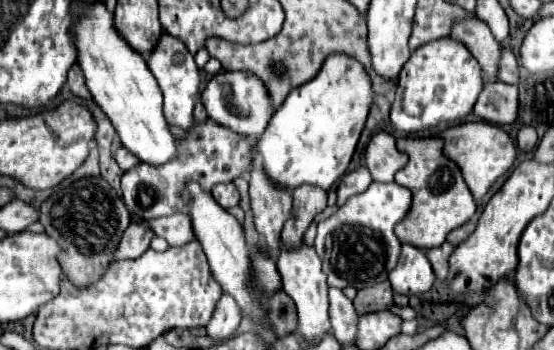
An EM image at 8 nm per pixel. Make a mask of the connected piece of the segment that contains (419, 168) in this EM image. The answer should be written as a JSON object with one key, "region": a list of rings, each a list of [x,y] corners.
{"region":[[[405,137],[397,141],[397,149],[409,155],[409,163],[397,171],[395,183],[405,185],[413,193],[413,203],[407,219],[395,227],[395,235],[401,243],[417,245],[419,249],[437,247],[445,243],[449,231],[467,223],[475,215],[475,199],[463,181],[457,163],[445,157],[441,137]]]}

